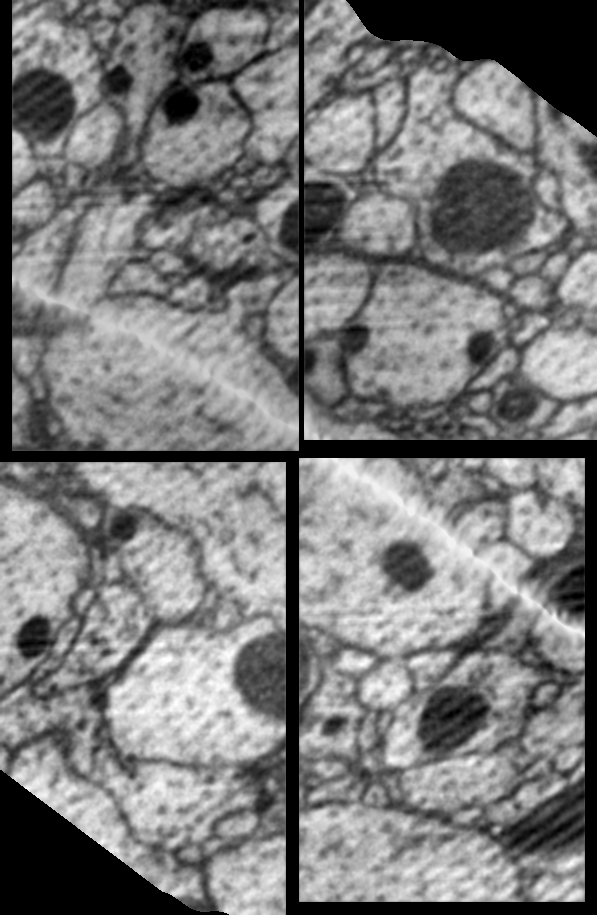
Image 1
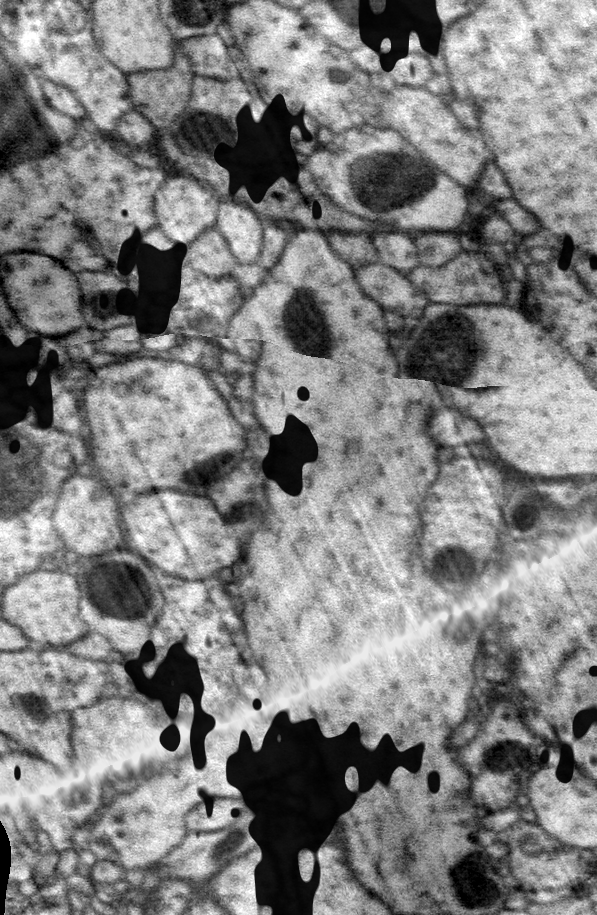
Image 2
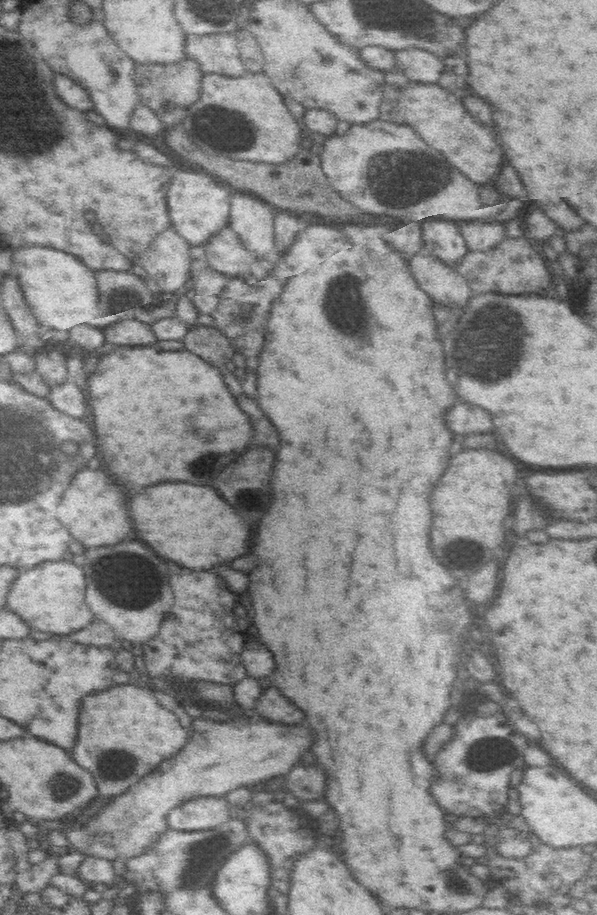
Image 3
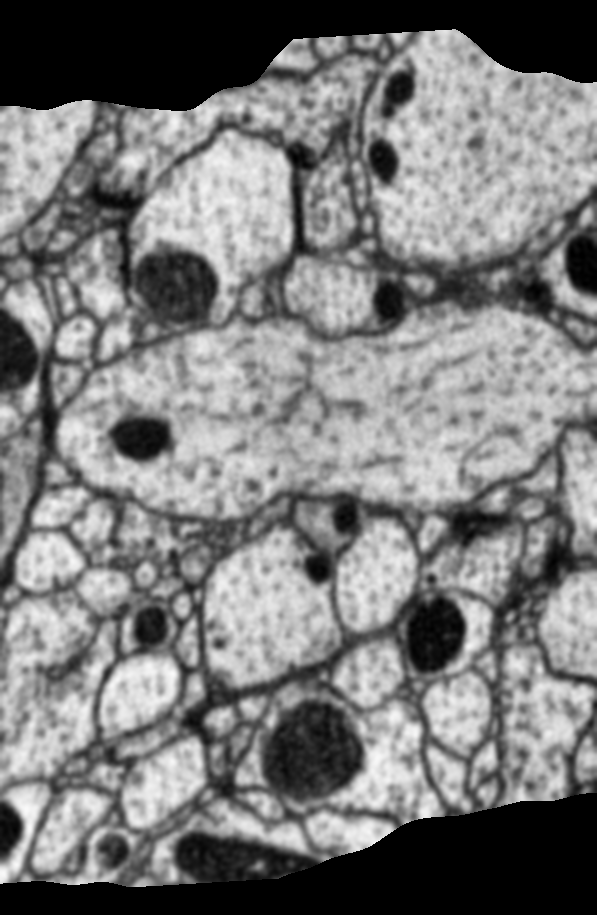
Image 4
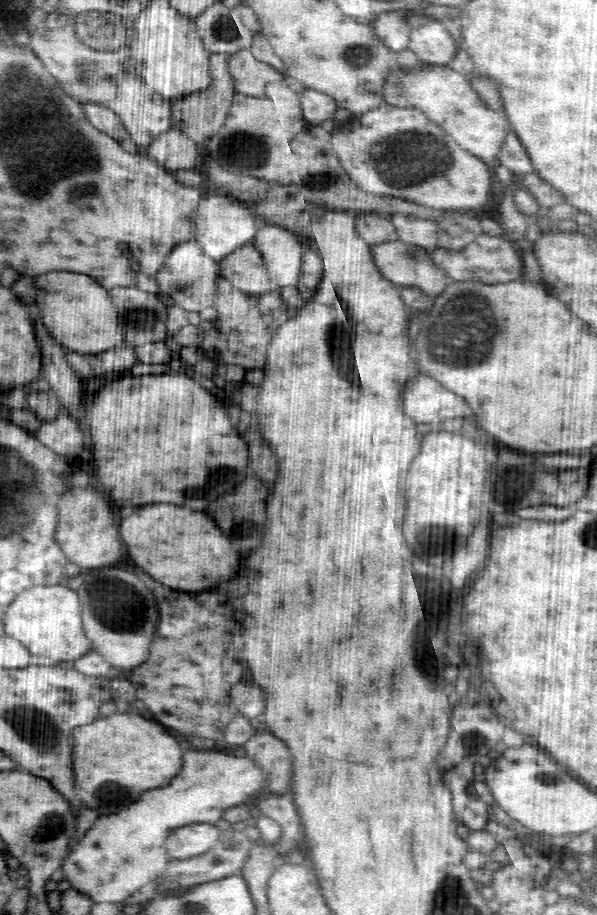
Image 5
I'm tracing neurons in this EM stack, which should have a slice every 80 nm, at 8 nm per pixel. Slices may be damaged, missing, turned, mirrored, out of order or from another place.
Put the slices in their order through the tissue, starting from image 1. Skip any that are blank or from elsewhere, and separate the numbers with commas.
1, 4, 3, 2, 5

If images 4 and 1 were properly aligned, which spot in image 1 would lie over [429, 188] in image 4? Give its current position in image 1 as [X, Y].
[18, 586]

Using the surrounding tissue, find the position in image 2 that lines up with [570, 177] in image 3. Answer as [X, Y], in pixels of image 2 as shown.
[555, 178]

